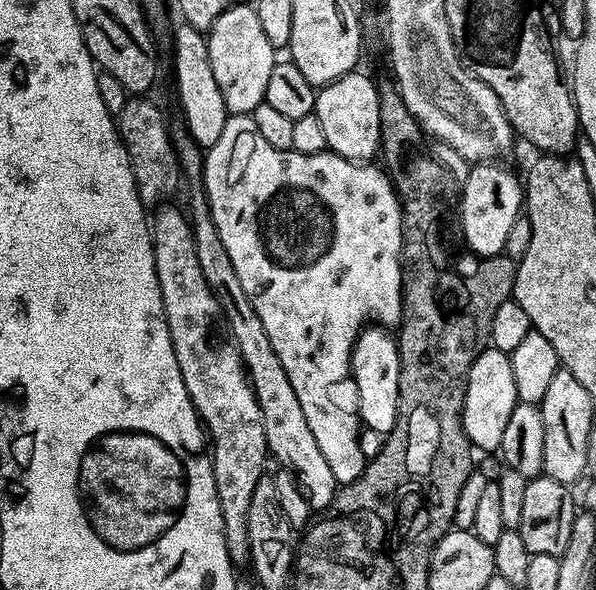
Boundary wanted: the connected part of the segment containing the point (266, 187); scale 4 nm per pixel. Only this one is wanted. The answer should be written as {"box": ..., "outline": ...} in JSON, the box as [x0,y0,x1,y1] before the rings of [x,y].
{"box":[204,114,404,486],"outline":[[[229,114],[226,128],[222,128],[222,136],[218,136],[215,144],[207,147],[204,154],[204,195],[208,197],[214,228],[218,228],[218,236],[222,236],[222,244],[226,244],[226,252],[234,264],[234,272],[238,272],[242,292],[246,292],[254,312],[258,312],[258,320],[262,320],[262,328],[266,328],[266,336],[270,336],[270,344],[274,352],[278,352],[278,360],[282,360],[282,368],[286,368],[286,376],[290,376],[290,384],[294,384],[298,404],[302,404],[302,412],[306,415],[306,424],[310,424],[310,432],[314,432],[314,440],[318,440],[318,448],[322,456],[326,456],[326,464],[330,464],[330,472],[334,472],[334,480],[340,486],[348,486],[358,480],[358,476],[362,476],[366,454],[364,458],[364,450],[360,447],[362,423],[357,411],[328,402],[328,393],[343,378],[349,377],[352,350],[356,346],[356,337],[360,331],[369,323],[379,324],[384,328],[399,327],[404,312],[404,209],[400,206],[400,197],[396,195],[396,188],[388,177],[387,169],[372,165],[376,164],[351,162],[349,158],[331,152],[303,154],[294,149],[273,148],[262,137],[262,132],[258,132],[258,124],[254,124],[251,114]]]}

